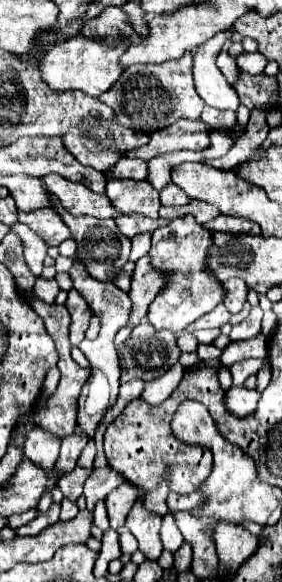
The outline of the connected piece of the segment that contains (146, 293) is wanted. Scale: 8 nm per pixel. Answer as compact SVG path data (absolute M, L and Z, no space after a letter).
M144 256L136 262L134 268L134 276L132 276L132 286L128 296L132 298L134 310L130 316L130 326L138 326L140 320L146 316L150 302L156 298L156 294L160 292L160 288L164 288L164 284L168 282L168 272L162 272L158 268L152 266L150 256Z

